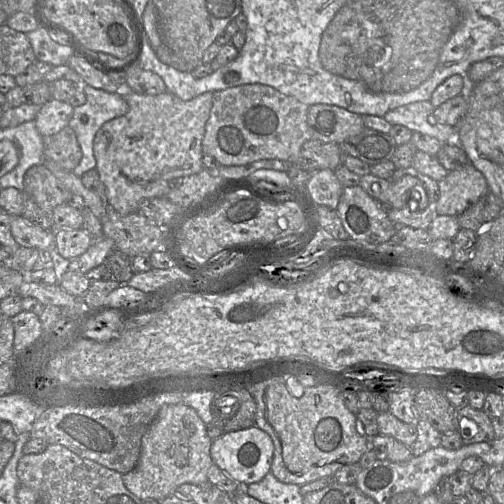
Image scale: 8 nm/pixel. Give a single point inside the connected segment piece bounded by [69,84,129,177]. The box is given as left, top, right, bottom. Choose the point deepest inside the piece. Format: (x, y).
(101, 106)

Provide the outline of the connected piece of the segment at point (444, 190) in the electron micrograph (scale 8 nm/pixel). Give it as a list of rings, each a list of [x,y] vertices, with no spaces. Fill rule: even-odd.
[[[468,162],[438,181],[434,215],[458,216],[487,191],[483,174]]]

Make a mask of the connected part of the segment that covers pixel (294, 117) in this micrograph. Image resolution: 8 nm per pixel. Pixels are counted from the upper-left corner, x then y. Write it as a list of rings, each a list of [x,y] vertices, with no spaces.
[[[244,84],[213,92],[202,140],[203,155],[214,157],[222,166],[240,166],[267,159],[298,164],[302,145],[312,139],[308,107],[264,84]]]

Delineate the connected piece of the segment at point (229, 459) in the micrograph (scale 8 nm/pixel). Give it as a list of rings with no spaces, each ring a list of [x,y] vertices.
[[[256,426],[246,429],[224,432],[213,439],[210,446],[210,457],[214,465],[227,474],[240,486],[259,482],[270,472],[273,458],[273,442],[271,437]]]

